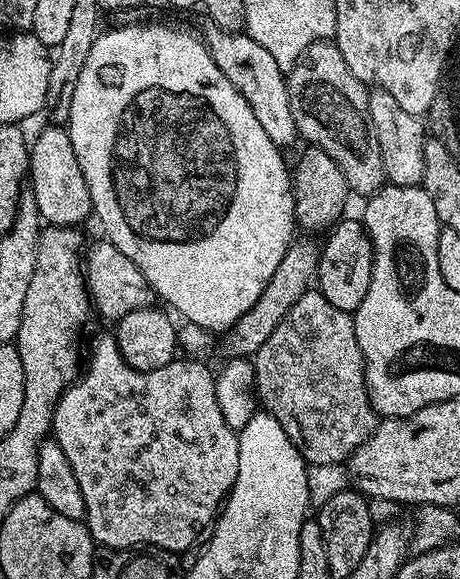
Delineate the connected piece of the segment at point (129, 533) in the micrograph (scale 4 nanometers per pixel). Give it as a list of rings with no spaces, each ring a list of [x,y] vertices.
[[[116,335],[97,336],[93,340],[93,353],[89,356],[89,365],[84,365],[77,379],[65,389],[65,393],[57,399],[53,407],[52,439],[67,454],[67,462],[71,462],[71,470],[75,470],[75,480],[79,482],[79,490],[83,490],[85,503],[84,523],[89,529],[90,536],[101,548],[135,548],[152,546],[166,548],[168,552],[185,554],[185,551],[212,529],[222,507],[223,501],[233,488],[235,478],[239,474],[239,442],[238,433],[228,425],[227,419],[220,410],[216,397],[216,380],[214,369],[211,370],[197,358],[178,358],[167,366],[159,366],[159,370],[140,372],[135,370],[123,358],[117,345]]]

